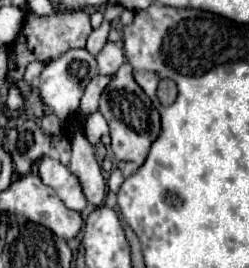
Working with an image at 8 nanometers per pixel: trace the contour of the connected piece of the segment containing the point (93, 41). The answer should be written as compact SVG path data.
M102 23L100 25L100 29L96 29L96 31L92 31L90 35L88 35L88 41L86 41L86 47L84 49L88 49L88 53L92 53L94 57L100 53L100 49L106 45L106 37L108 37L108 31L110 31L110 23Z

